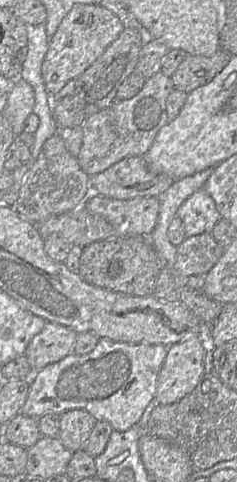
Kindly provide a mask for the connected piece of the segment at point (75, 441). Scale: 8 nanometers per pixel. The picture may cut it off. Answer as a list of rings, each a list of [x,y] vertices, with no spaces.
[[[85,410],[64,412],[60,415],[58,439],[72,453],[83,450],[96,423],[95,417]]]

